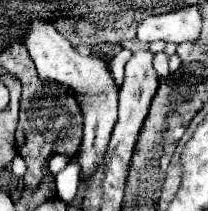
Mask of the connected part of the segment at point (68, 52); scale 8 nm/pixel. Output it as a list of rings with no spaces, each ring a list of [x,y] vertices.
[[[33,19],[31,29],[25,33],[23,39],[29,55],[35,61],[37,73],[41,79],[47,81],[57,81],[57,83],[67,83],[75,95],[79,105],[83,105],[83,141],[81,141],[81,149],[79,149],[79,157],[77,163],[81,167],[81,179],[85,181],[87,177],[91,177],[101,161],[103,155],[107,151],[107,143],[111,137],[111,131],[117,123],[117,85],[113,81],[113,75],[107,69],[107,63],[97,57],[97,55],[81,55],[73,49],[73,45],[47,21],[41,19]]]

